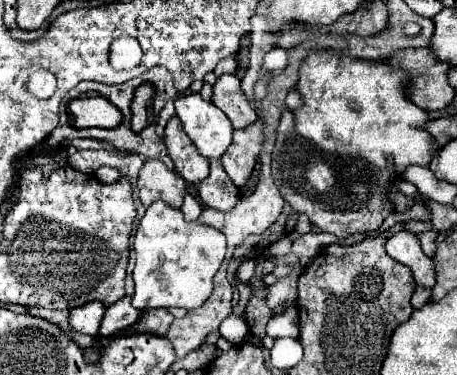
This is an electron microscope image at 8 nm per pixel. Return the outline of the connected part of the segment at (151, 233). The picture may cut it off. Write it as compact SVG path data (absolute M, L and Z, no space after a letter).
M155 201L147 207L137 225L133 247L137 253L133 269L133 307L139 311L169 307L193 309L203 305L213 291L213 275L219 271L225 257L223 233L199 221L187 223L179 209L171 209L163 201Z

